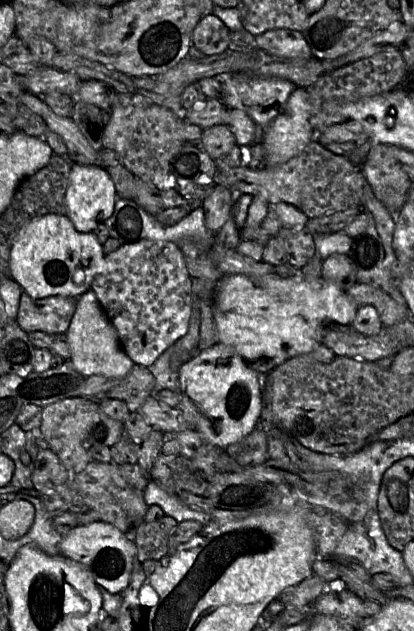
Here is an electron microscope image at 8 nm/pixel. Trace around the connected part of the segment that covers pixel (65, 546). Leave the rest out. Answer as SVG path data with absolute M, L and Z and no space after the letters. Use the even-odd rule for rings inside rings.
M102 520L78 525L62 535L60 554L81 563L91 572L95 583L112 594L122 594L128 586L132 565L137 553L134 540L110 523Z

